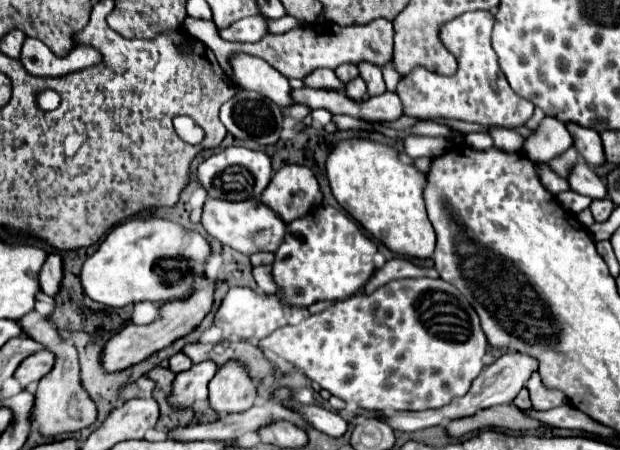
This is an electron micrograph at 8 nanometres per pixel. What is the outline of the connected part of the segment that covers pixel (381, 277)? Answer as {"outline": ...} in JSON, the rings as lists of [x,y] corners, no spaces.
{"outline":[[[398,257],[398,259],[386,261],[386,265],[382,269],[376,269],[374,275],[370,277],[370,281],[364,285],[364,291],[372,293],[376,287],[386,285],[388,281],[408,279],[408,277],[434,277],[436,279],[438,273],[434,269],[422,269],[422,267],[414,265],[412,261]]]}

